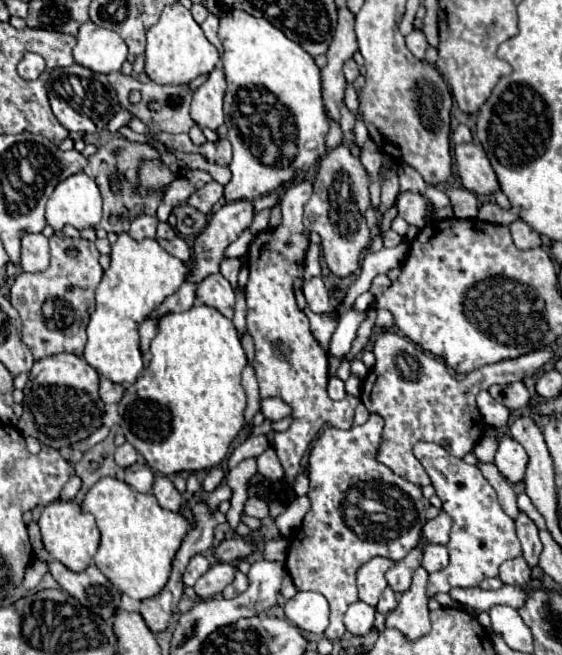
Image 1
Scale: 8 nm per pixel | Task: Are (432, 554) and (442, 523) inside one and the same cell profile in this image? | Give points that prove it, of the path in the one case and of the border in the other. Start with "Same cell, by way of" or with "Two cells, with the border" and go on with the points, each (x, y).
Two cells, with the border (421, 537), (424, 539), (424, 542), (427, 543), (446, 545)

